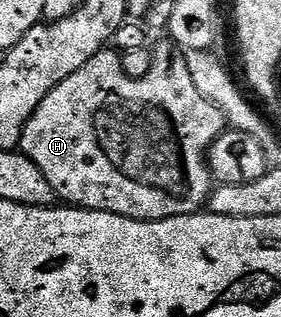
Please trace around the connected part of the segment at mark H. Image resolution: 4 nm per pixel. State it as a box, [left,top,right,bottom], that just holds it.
[19,41,224,219]

